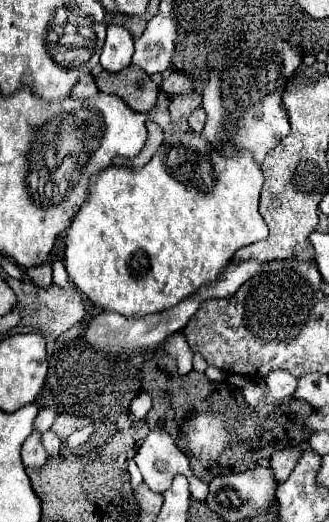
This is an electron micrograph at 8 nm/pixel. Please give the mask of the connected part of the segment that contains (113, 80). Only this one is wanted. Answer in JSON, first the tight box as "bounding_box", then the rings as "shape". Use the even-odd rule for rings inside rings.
{"bounding_box":[95,65,159,113],"shape":[[[129,65],[119,73],[103,71],[95,77],[95,83],[99,91],[121,97],[129,109],[137,113],[153,109],[159,93],[159,87],[151,81],[151,77],[135,65]]]}

